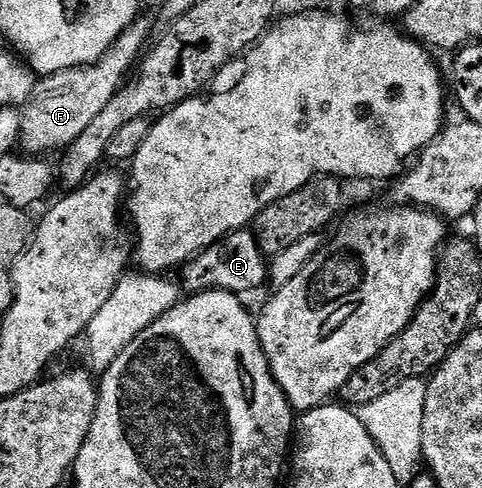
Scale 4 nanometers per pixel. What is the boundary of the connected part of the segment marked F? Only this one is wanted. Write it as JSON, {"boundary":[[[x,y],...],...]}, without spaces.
{"boundary":[[[137,18],[97,63],[61,70],[38,81],[31,100],[21,112],[23,122],[19,143],[28,157],[43,158],[51,154],[47,152],[70,148],[73,141],[81,138],[81,134],[85,134],[85,130],[93,126],[93,118],[97,118],[97,114],[101,114],[101,110],[105,110],[105,106],[113,102],[148,47],[151,24],[143,19]]]}

